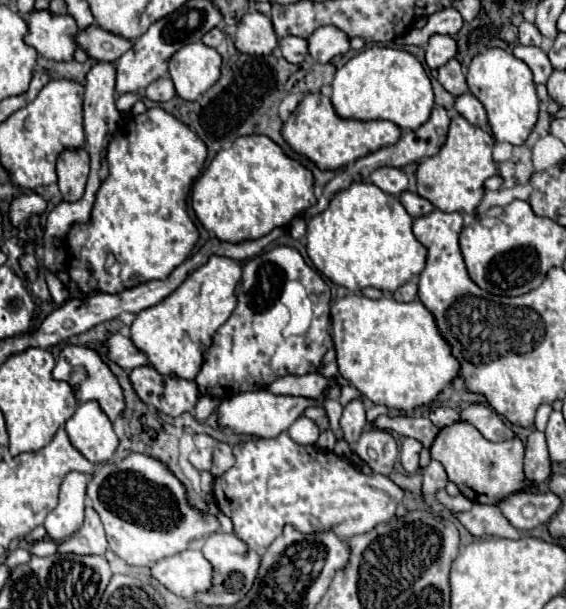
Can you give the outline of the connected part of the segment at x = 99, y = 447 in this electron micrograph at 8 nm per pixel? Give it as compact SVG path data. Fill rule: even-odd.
M97 402L77 406L75 414L65 422L65 430L71 444L93 464L111 460L119 446L113 426Z

